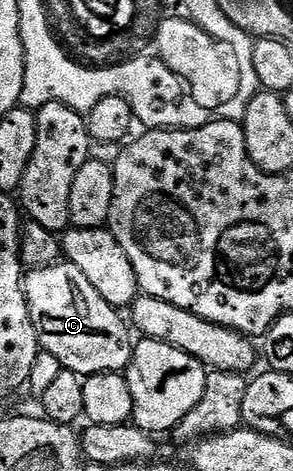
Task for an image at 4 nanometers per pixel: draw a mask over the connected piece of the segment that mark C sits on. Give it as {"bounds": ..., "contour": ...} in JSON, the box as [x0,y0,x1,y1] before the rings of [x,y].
{"bounds":[23,260,133,376],"contour":[[[60,260],[54,266],[27,270],[23,279],[27,307],[39,333],[42,349],[57,356],[64,370],[80,376],[123,372],[131,363],[133,330],[116,307],[110,306],[85,280],[85,272],[71,262]]]}

